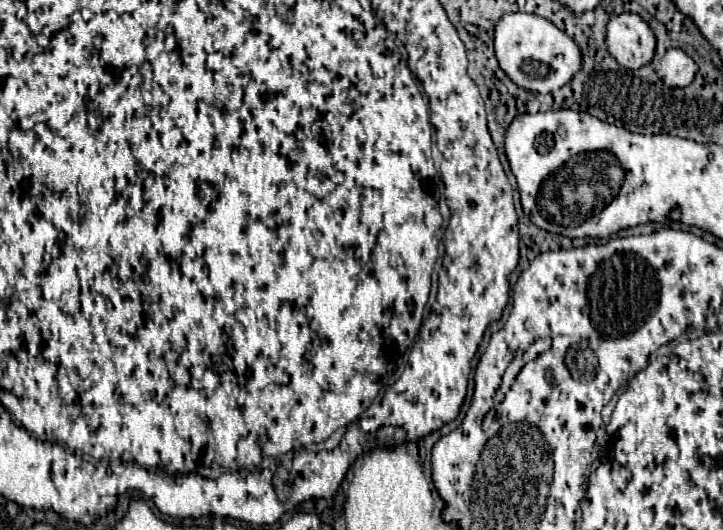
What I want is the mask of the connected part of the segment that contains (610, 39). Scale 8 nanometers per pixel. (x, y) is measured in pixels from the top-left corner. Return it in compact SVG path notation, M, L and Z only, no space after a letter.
M637 13L615 15L607 25L607 49L627 69L639 69L653 61L655 33Z

